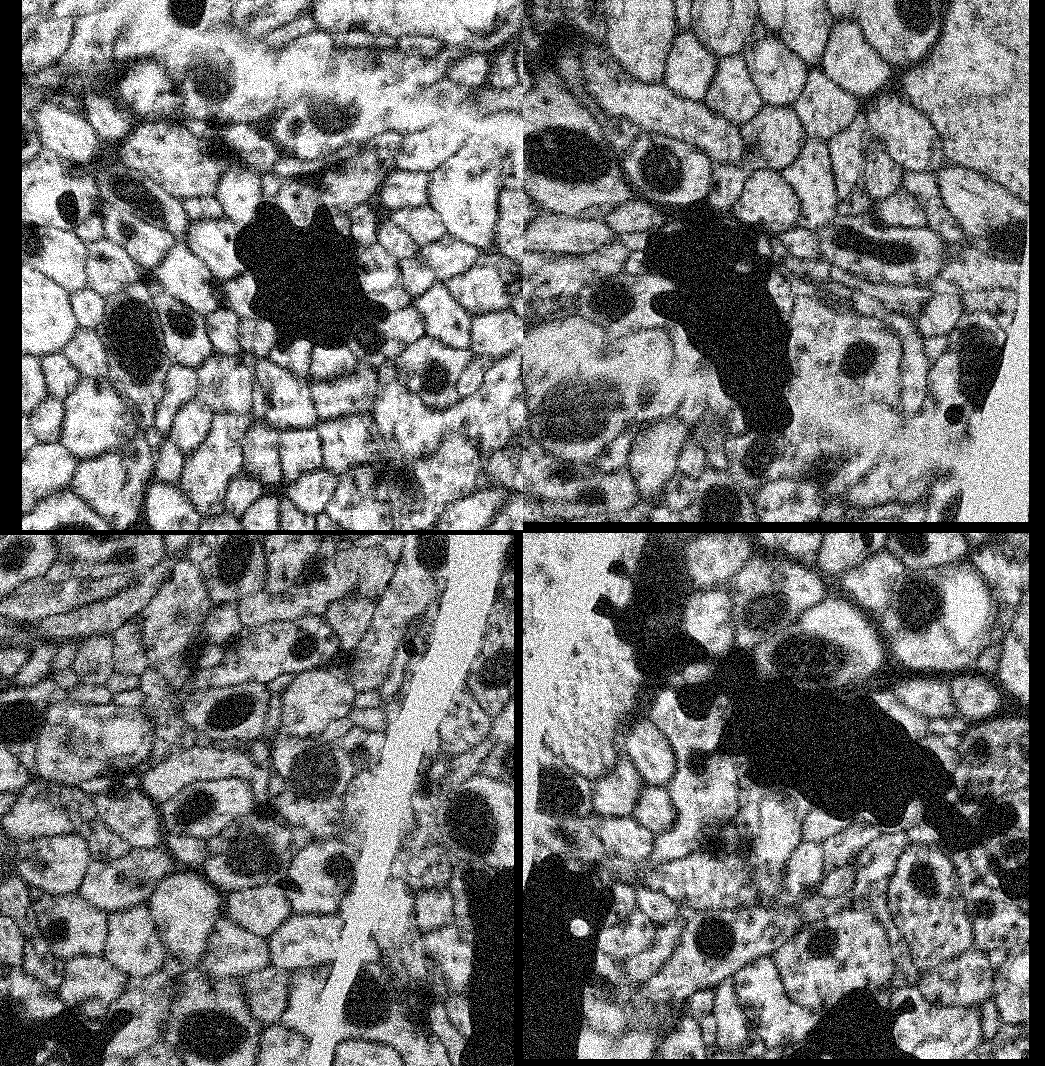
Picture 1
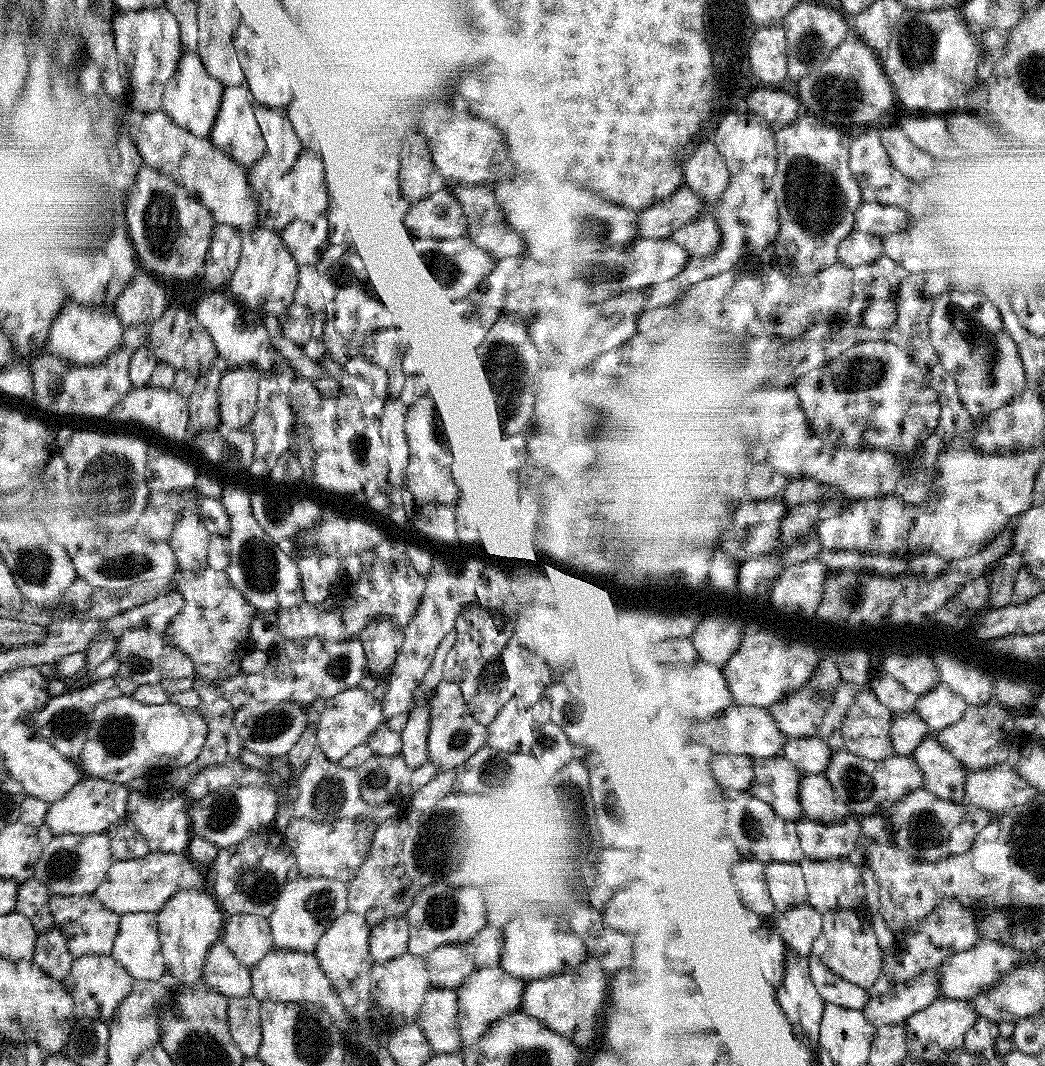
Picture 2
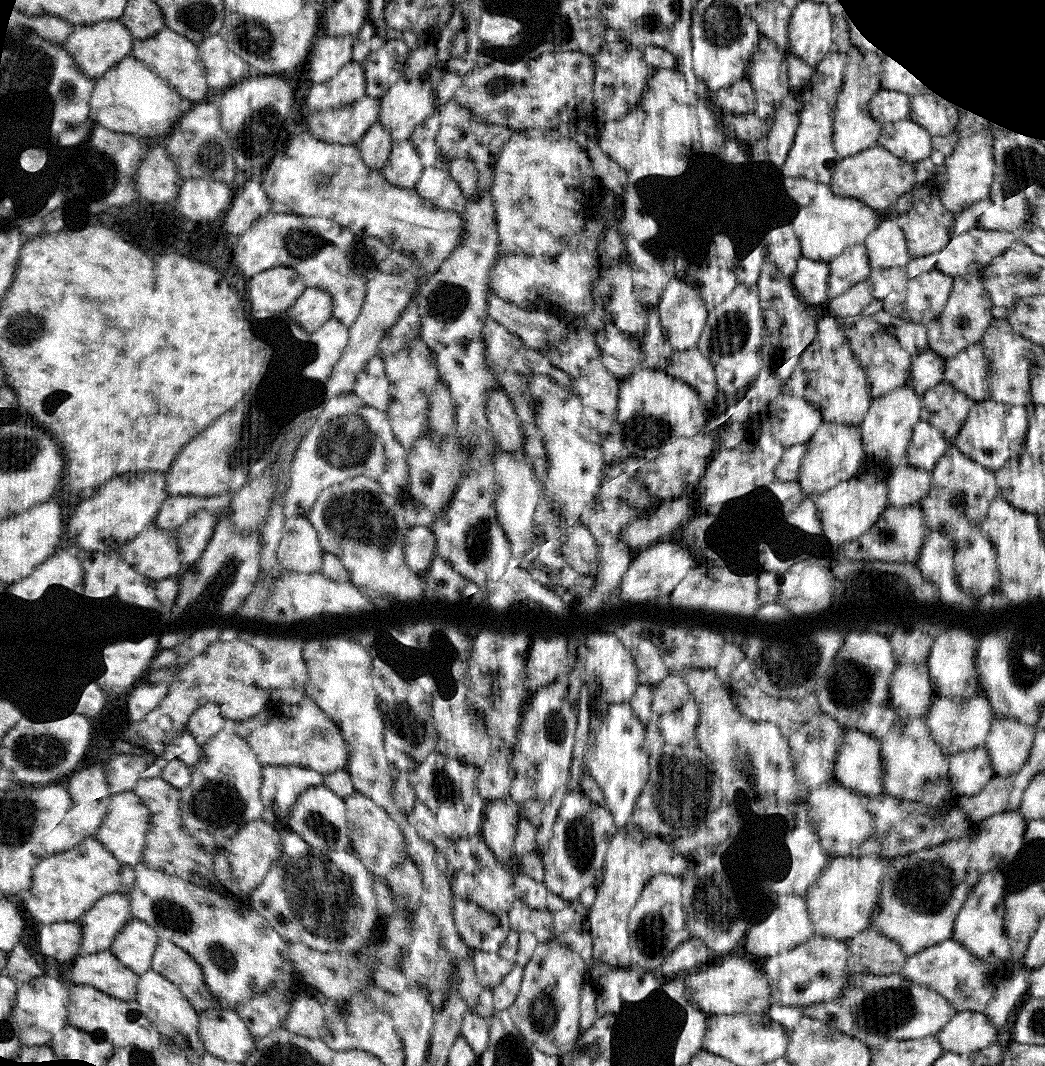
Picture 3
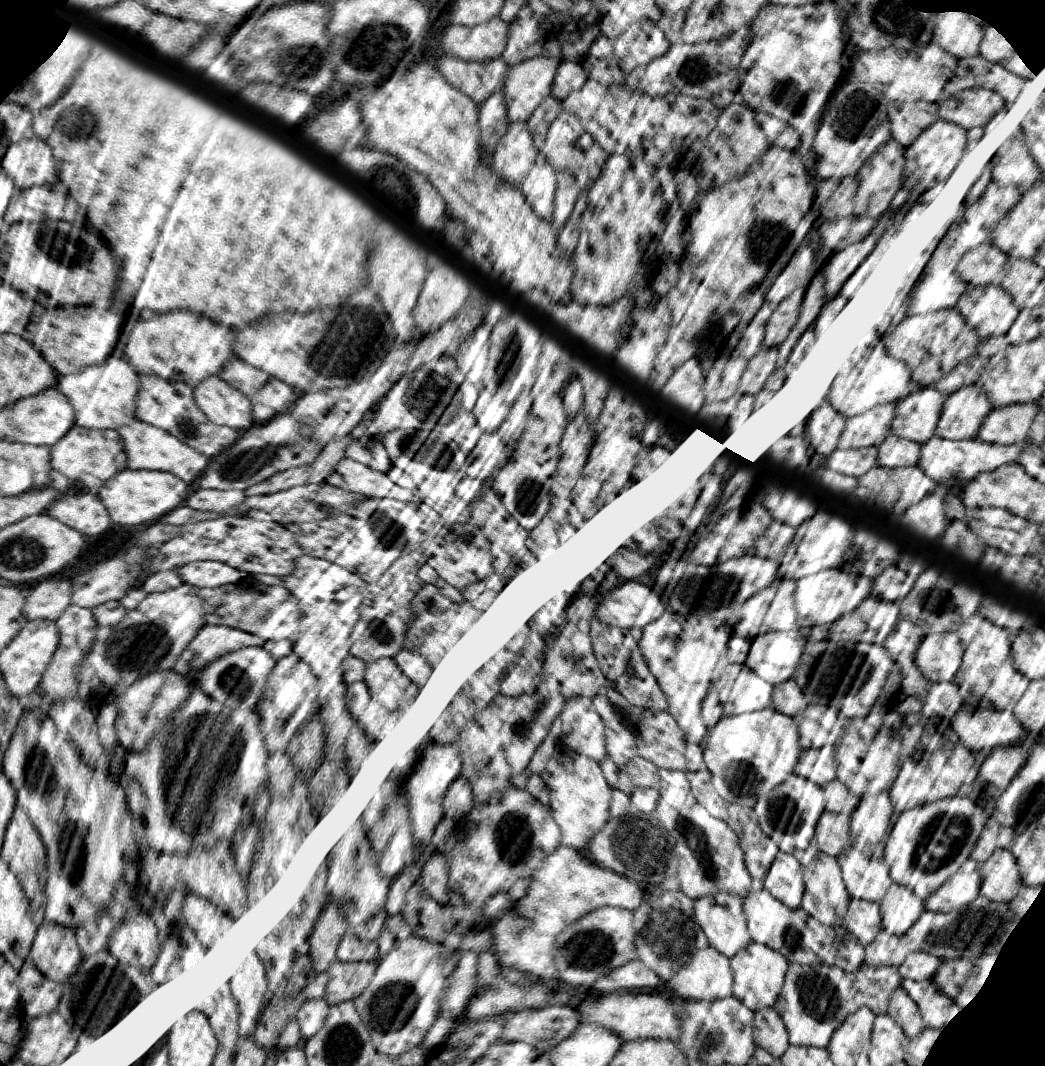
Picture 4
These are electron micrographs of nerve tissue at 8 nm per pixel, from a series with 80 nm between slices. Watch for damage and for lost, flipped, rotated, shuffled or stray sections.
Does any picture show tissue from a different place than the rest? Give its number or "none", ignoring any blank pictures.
none

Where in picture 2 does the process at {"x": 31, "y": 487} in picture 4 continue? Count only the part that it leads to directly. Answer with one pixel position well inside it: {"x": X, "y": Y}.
{"x": 236, "y": 129}

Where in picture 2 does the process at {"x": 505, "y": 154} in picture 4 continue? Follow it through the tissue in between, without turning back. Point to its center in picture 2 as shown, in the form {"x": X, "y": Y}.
{"x": 859, "y": 248}

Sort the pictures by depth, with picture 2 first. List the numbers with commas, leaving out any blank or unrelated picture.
2, 1, 3, 4

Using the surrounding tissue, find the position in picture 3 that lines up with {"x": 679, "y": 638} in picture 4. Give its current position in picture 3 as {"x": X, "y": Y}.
{"x": 705, "y": 594}

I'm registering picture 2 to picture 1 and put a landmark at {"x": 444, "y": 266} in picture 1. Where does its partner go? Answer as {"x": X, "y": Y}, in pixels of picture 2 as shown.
{"x": 933, "y": 720}

